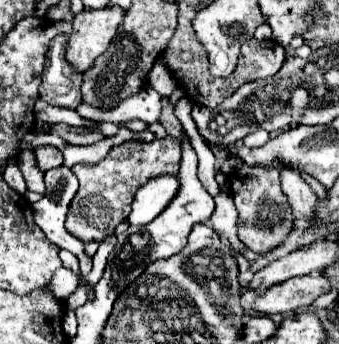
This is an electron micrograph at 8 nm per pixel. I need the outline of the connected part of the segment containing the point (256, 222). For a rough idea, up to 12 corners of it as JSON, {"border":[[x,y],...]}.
{"border":[[248,168],[232,190],[238,238],[274,250],[292,232],[276,168]]}

